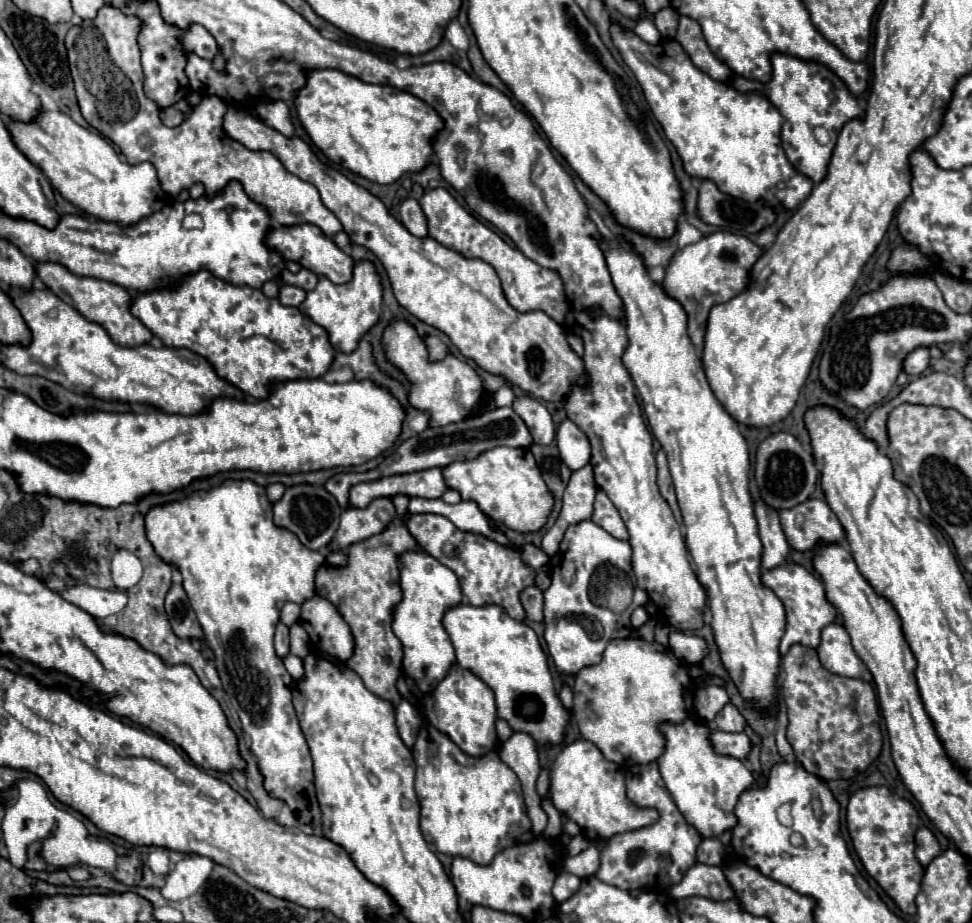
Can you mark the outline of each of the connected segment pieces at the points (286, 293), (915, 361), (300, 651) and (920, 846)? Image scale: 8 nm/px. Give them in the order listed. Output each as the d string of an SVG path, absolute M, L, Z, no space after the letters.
M280 284L280 294L278 294L278 300L284 304L284 306L300 306L300 302L304 300L306 292L298 286L290 286L290 284Z
M918 348L914 352L910 352L904 360L904 372L906 374L914 374L914 376L920 376L928 370L930 366L930 352L928 348Z
M298 622L290 626L290 652L294 656L300 656L300 658L304 658L310 652L308 634L304 632L304 628Z
M926 826L918 828L918 832L916 832L916 858L920 860L920 864L926 868L930 864L930 860L938 854L940 854L940 844L938 844L936 836L932 834L932 830L928 830Z

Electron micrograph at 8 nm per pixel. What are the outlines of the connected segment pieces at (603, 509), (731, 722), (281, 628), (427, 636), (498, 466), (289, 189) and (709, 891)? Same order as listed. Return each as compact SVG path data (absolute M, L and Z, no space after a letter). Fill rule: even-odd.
M598 488L596 502L594 502L594 514L592 520L602 526L606 532L610 532L618 540L628 540L629 534L627 528L620 516L616 506L608 500L608 496Z
M726 704L718 712L718 716L714 720L714 726L718 730L722 730L722 732L744 732L746 720L744 720L744 716L740 714L740 710L734 704Z
M280 622L276 626L276 638L274 638L274 644L276 644L276 654L280 658L284 658L288 654L288 626L284 622Z
M406 550L400 554L398 562L402 600L392 610L392 630L404 646L402 668L416 680L422 692L432 692L456 660L450 636L442 626L442 616L448 608L462 602L462 590L456 574L426 552Z
M496 446L478 454L478 458L444 466L442 474L448 488L458 490L462 500L476 502L480 510L494 522L502 522L520 532L540 530L554 506L552 494L548 492L540 476L540 468L528 448Z
M102 6L94 20L84 20L80 26L72 26L66 36L68 62L76 84L76 96L82 116L90 126L110 138L130 164L150 162L156 168L160 186L166 194L176 198L182 190L202 184L206 198L222 192L232 180L238 180L252 202L266 208L274 226L292 224L316 224L328 238L334 238L342 230L340 220L322 204L314 184L290 174L282 162L270 152L254 152L232 140L222 130L222 116L226 102L218 96L204 96L198 108L176 128L162 124L158 116L158 104L144 94L142 62L138 34L142 20L114 6ZM100 114L130 114L128 120L106 122Z
M696 862L682 878L682 882L666 888L668 896L680 900L690 896L704 896L710 900L730 900L734 896L722 870L718 866L708 866Z

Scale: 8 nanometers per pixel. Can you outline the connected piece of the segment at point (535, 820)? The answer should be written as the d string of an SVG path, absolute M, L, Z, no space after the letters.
M514 732L500 750L500 758L516 772L522 782L524 800L528 806L528 816L532 820L534 834L542 834L546 828L546 814L540 808L540 798L536 794L536 778L540 774L540 760L538 760L538 744L526 732Z

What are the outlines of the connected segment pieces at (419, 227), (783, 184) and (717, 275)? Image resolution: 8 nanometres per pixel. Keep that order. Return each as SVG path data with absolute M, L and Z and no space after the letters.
M406 198L400 206L400 218L402 218L402 224L410 230L410 234L414 234L418 238L428 236L428 220L426 220L426 214L424 214L422 206L418 204L418 200Z
M616 22L610 24L610 36L622 60L640 82L644 98L666 138L676 146L688 176L712 180L722 194L746 202L762 198L768 206L784 206L788 210L808 198L814 184L792 170L780 146L782 116L764 94L740 94L732 86L712 80L690 62L676 40L648 44Z
M714 232L704 236L700 242L678 250L670 260L670 264L666 266L666 278L662 284L666 292L686 308L688 334L698 352L702 352L704 348L704 334L710 308L718 302L724 302L724 298L732 298L738 292L742 292L742 288L748 284L748 274L754 262L760 258L760 254L762 248L758 248L746 236L730 232Z

